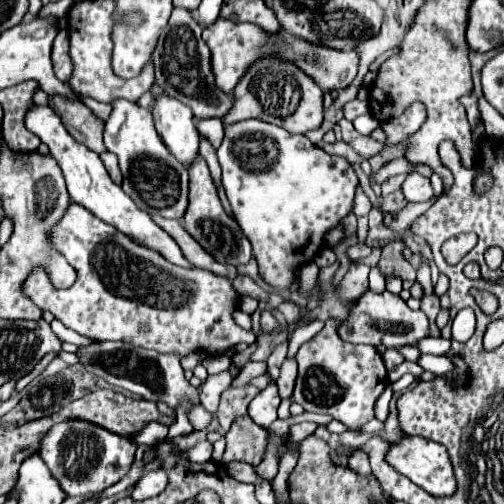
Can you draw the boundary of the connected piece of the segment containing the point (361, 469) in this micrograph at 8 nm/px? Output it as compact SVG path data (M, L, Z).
M357 450L351 458L349 458L349 468L357 470L359 474L371 474L371 466L369 466L369 454L365 454L363 450Z

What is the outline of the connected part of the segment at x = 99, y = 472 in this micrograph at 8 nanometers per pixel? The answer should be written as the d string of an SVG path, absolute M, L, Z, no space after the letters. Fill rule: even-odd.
M75 418L53 426L53 430L41 438L37 454L49 466L67 496L87 496L89 492L103 492L107 486L125 478L135 462L135 452L137 444L131 438L121 438L101 426L89 426L89 422Z

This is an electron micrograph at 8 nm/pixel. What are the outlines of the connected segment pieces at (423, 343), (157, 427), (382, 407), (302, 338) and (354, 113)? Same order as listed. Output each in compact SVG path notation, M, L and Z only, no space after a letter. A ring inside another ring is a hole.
M423 338L423 340L419 340L419 350L423 352L423 354L447 354L447 350L449 350L449 340L445 340L445 338Z
M149 422L149 426L143 426L141 432L133 436L137 444L157 444L161 442L169 432L169 426L161 426L161 422Z
M385 388L385 392L379 396L377 404L375 404L375 418L385 422L387 416L389 416L389 400L391 400L391 388Z
M315 320L315 322L309 322L309 324L301 324L301 326L295 330L295 334L293 334L291 342L289 342L289 354L287 354L287 357L295 358L299 346L301 346L303 342L307 342L309 338L313 338L313 336L317 334L317 330L323 328L321 324L323 324L321 320Z
M351 100L351 102L347 102L345 106L343 106L343 116L347 118L347 120L355 120L357 116L361 116L361 114L367 114L369 112L369 108L367 108L367 100Z

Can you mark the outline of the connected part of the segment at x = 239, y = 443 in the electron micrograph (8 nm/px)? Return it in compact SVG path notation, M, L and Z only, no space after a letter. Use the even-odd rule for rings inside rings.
M237 416L225 438L227 448L221 458L223 464L239 460L255 466L263 460L269 446L269 432L257 426L249 416Z

